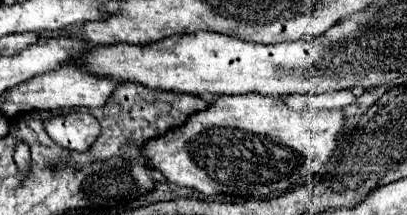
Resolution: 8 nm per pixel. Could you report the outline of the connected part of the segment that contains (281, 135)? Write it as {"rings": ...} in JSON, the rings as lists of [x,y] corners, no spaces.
{"rings":[[[263,94],[219,96],[217,102],[213,102],[207,110],[193,114],[183,126],[147,142],[143,156],[145,162],[159,170],[169,182],[195,188],[207,196],[239,194],[245,198],[271,198],[293,190],[295,186],[307,184],[331,158],[343,126],[343,110],[293,110],[277,98],[265,98]]]}

